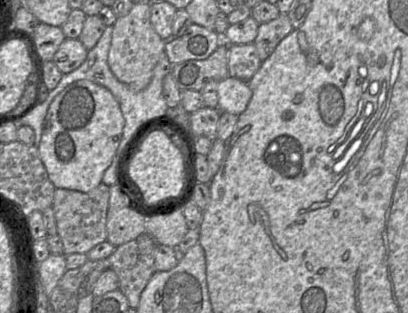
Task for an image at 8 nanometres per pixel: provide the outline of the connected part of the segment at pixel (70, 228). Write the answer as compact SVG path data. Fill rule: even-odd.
M103 183L86 193L64 188L55 189L52 207L57 234L63 242L65 256L72 253L86 254L93 247L107 240L109 199L110 186Z

